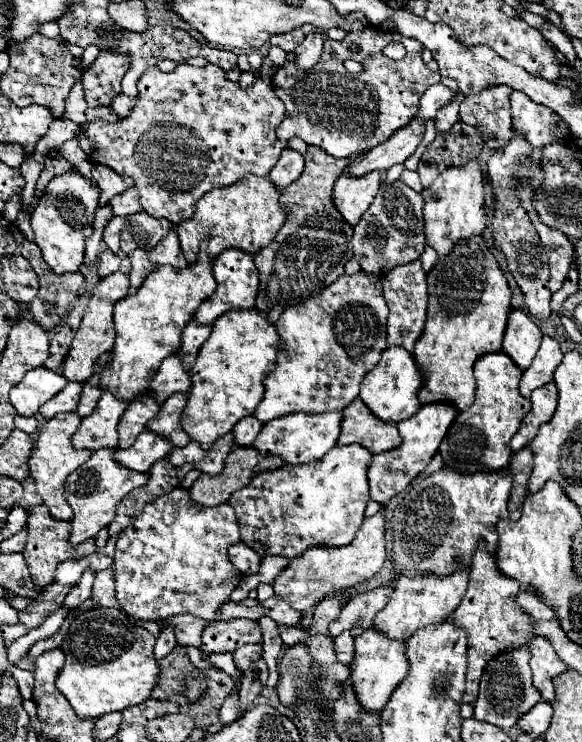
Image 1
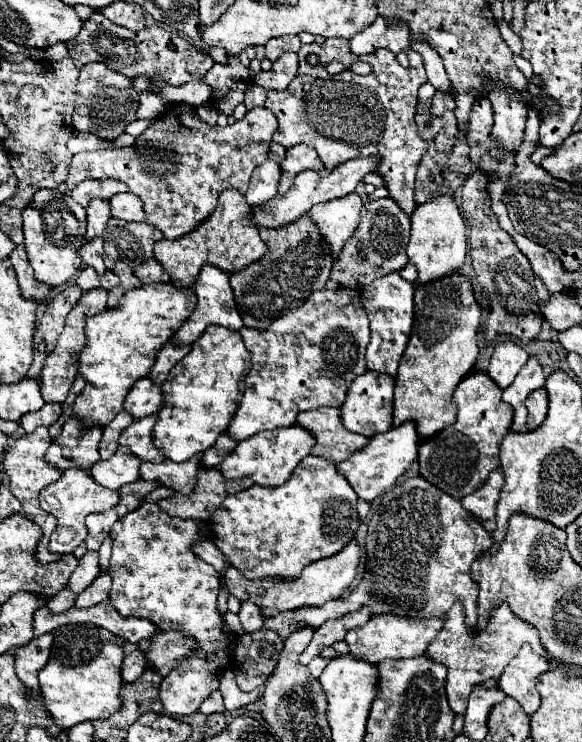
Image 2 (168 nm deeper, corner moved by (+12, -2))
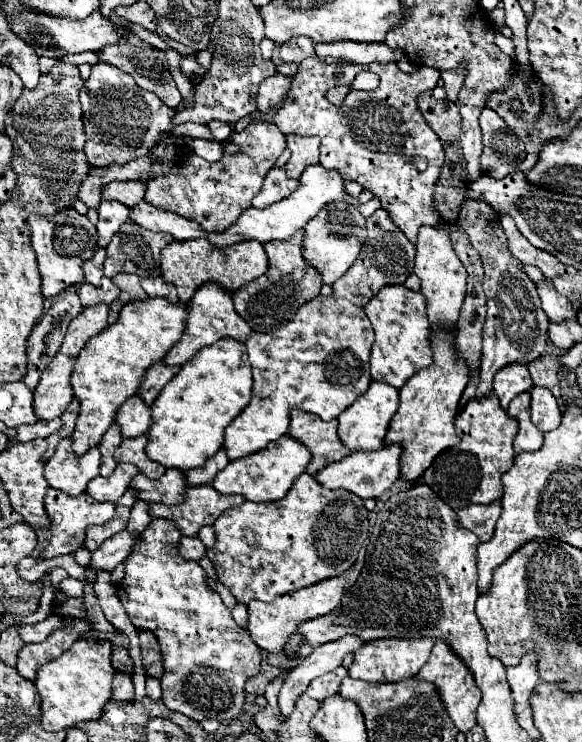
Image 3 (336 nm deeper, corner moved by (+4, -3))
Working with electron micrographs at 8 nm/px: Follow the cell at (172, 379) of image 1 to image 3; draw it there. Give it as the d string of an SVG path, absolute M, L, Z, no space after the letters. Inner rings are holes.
M134 394L120 406L116 422L120 424L124 438L146 434L152 426L152 408L144 404L144 400L140 400L138 394Z

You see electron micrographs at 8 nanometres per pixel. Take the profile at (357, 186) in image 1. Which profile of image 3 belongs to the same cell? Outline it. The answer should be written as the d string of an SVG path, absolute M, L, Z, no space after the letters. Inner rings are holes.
M348 202L326 204L308 224L304 238L304 258L316 266L324 284L334 284L354 264L366 240L366 218Z

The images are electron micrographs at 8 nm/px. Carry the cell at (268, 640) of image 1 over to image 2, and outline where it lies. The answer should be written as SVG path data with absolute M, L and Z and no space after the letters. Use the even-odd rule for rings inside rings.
M232 669L224 671L224 675L220 677L220 693L224 697L224 705L226 705L228 711L246 707L246 705L250 705L250 703L254 703L254 701L260 699L260 689L254 689L250 693L244 693L244 691L238 689Z

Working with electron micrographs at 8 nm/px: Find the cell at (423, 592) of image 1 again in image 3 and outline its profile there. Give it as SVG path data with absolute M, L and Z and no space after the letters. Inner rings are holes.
M384 638L384 640L370 640L364 642L354 652L354 662L348 668L348 674L358 680L366 682L398 682L404 678L414 676L428 660L432 646L436 640L432 638Z

